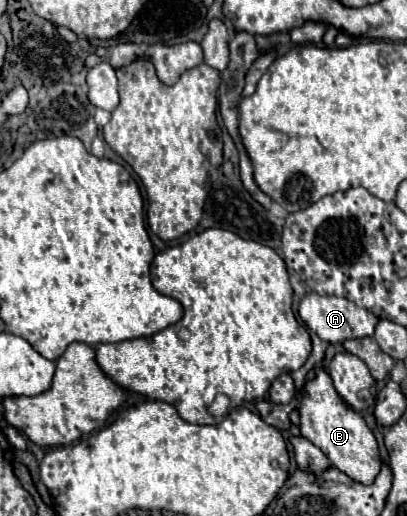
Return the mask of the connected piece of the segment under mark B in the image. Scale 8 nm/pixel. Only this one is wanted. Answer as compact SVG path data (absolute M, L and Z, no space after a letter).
M321 370L315 376L315 380L305 384L299 412L301 412L301 426L299 426L301 436L313 442L329 458L331 466L345 472L359 484L371 484L377 478L381 470L377 440L369 430L369 426L365 424L365 420L341 400L337 390L333 388L331 376L325 370Z

